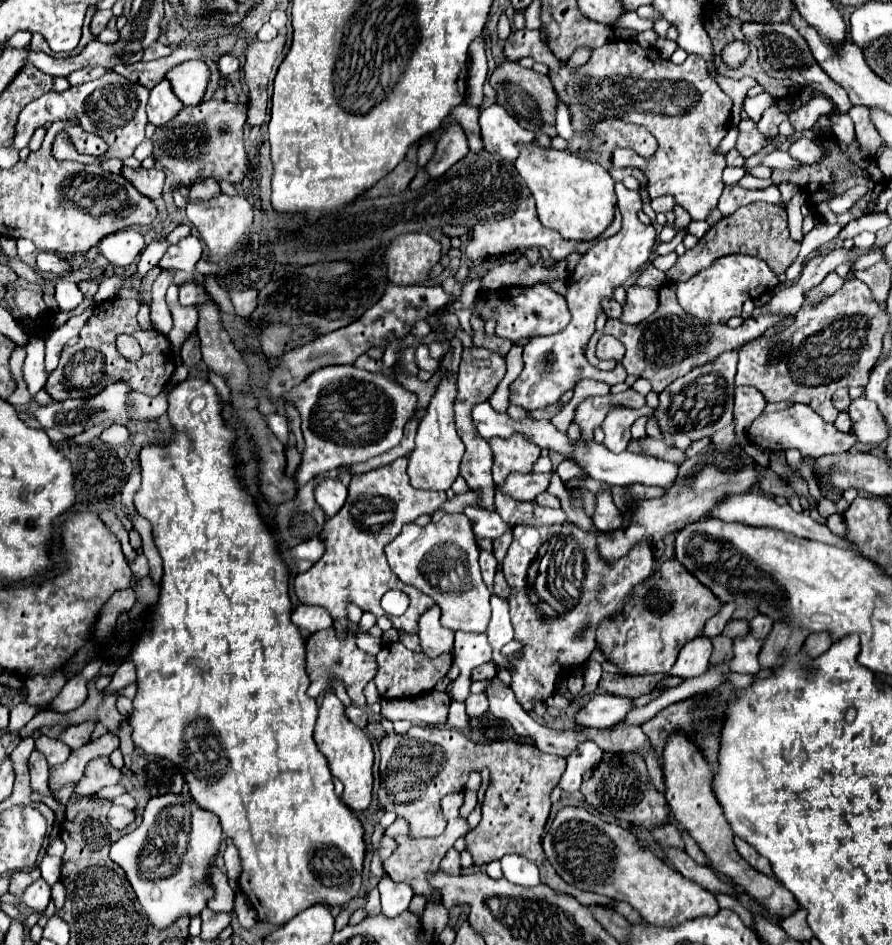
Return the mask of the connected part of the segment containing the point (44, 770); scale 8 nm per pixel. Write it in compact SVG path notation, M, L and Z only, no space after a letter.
M34 748L30 760L28 760L28 768L30 768L30 776L32 776L32 788L40 794L48 794L48 764L42 752L38 752Z

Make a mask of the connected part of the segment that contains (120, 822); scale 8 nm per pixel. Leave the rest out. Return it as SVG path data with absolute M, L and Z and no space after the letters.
M112 806L110 812L108 812L108 822L116 830L124 830L128 824L134 822L134 818L136 818L134 812L124 808L124 806Z

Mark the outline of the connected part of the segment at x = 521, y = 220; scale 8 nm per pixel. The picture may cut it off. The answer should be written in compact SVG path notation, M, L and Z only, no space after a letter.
M526 198L526 200L522 200L522 204L518 206L518 210L512 216L502 218L498 222L476 224L474 232L472 232L472 240L466 246L466 256L472 262L478 262L484 258L500 256L502 252L506 252L506 248L520 248L520 250L524 250L524 248L546 248L556 260L564 260L574 250L574 246L576 246L576 242L560 242L558 232L552 232L550 228L542 226L542 222L538 220L538 214L536 214L534 200Z

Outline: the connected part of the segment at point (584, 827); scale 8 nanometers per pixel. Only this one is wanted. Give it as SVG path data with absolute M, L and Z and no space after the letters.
M584 808L560 810L542 844L550 864L568 884L628 902L652 926L674 928L694 918L716 916L720 910L714 894L686 880L650 850L644 850L630 830L608 824Z

